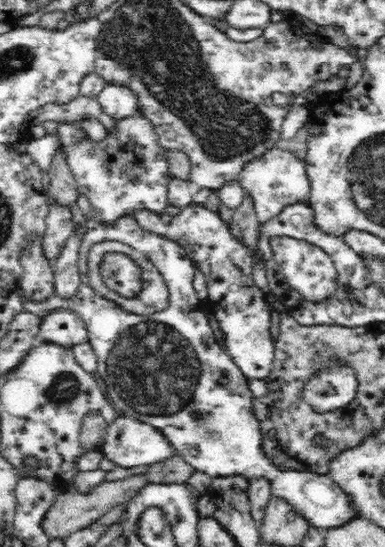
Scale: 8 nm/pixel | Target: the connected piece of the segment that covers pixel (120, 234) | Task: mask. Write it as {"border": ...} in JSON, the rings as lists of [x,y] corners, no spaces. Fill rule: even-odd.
{"border":[[[79,195],[76,203],[83,211],[88,227],[79,253],[81,284],[70,298],[54,294],[46,300],[31,300],[18,286],[23,312],[41,318],[52,310],[65,309],[78,315],[78,319],[85,322],[88,342],[98,355],[98,374],[130,406],[116,410],[120,410],[124,417],[153,426],[171,444],[174,454],[196,470],[208,473],[212,478],[233,474],[242,474],[250,480],[268,477],[272,494],[286,498],[313,527],[322,531],[342,526],[356,517],[347,496],[330,476],[280,470],[264,456],[260,425],[252,412],[253,392],[241,369],[217,343],[201,306],[203,300],[194,289],[197,268],[183,245],[144,230],[133,213],[105,224],[94,216],[88,197]],[[107,241],[117,241],[142,252],[160,270],[170,291],[170,305],[166,310],[144,316],[131,314],[97,294],[88,279],[88,258],[94,246]],[[128,378],[136,382],[128,382]],[[220,378],[228,378],[228,384],[220,384]]]}

